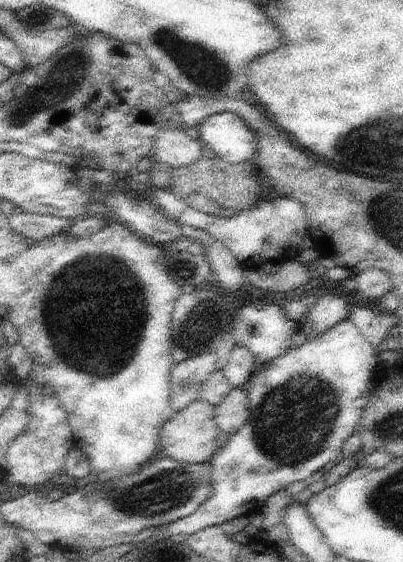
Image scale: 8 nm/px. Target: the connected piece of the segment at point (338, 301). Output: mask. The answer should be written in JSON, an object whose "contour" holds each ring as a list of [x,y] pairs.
{"contour":[[[327,292],[309,311],[313,320],[313,335],[323,335],[331,327],[350,317],[345,299]]]}

